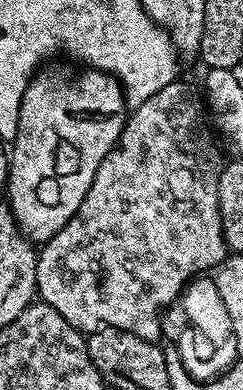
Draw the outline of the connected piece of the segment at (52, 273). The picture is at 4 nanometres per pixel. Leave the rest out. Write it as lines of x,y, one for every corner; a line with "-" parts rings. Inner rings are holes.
174,81
171,85
159,89
159,93
155,93
155,97
147,97
147,101
143,101
143,105
132,108
133,116
130,114
126,118
125,128
121,130
117,144
109,150
107,157
103,157
103,161
95,173
95,181
91,181
91,189
87,189
87,197
83,197
83,205
79,205
79,209
73,214
71,221
67,221
67,225
63,225
63,229
59,229
59,233
55,233
55,237
48,239
40,248
37,257
37,294
40,302
51,305
51,309
63,313
63,317
67,317
67,321
71,321
71,325
82,333
92,333
101,327
114,327
123,329
127,333
135,333
135,337
160,340
162,338
161,316
165,308
172,307
178,302
179,296
190,280
212,272
227,258
227,248
221,228
221,214
219,213
219,193
217,192
223,166
222,148
211,130
211,123
207,118
207,107
198,88
196,91
195,88
188,87
187,84
181,82

